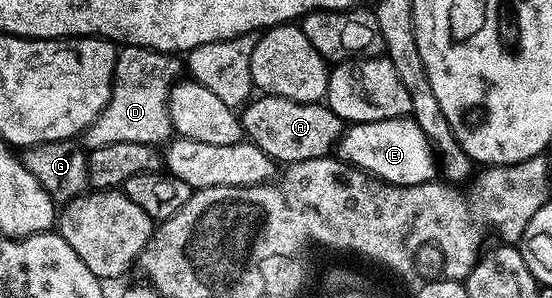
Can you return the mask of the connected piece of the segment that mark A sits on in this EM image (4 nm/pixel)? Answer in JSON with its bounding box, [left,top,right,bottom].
[239,95,343,163]

